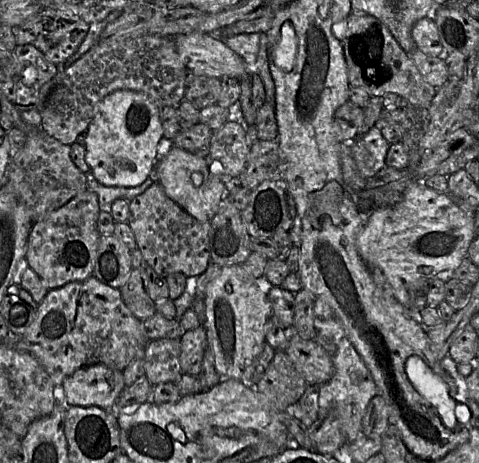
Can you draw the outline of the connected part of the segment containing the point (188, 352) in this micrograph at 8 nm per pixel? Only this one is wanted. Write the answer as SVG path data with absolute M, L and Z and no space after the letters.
M204 325L183 332L180 337L180 366L182 373L197 376L201 370L203 357L208 345Z

